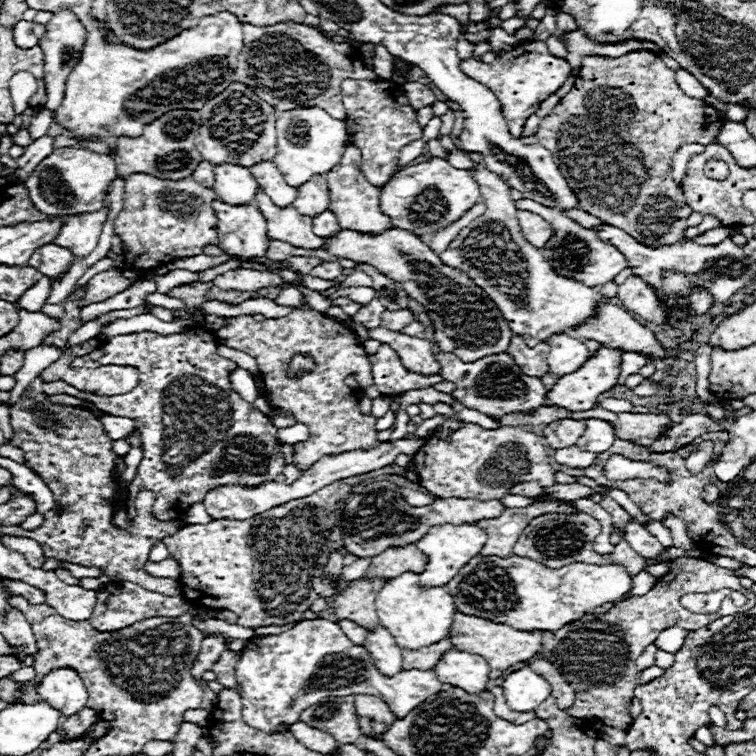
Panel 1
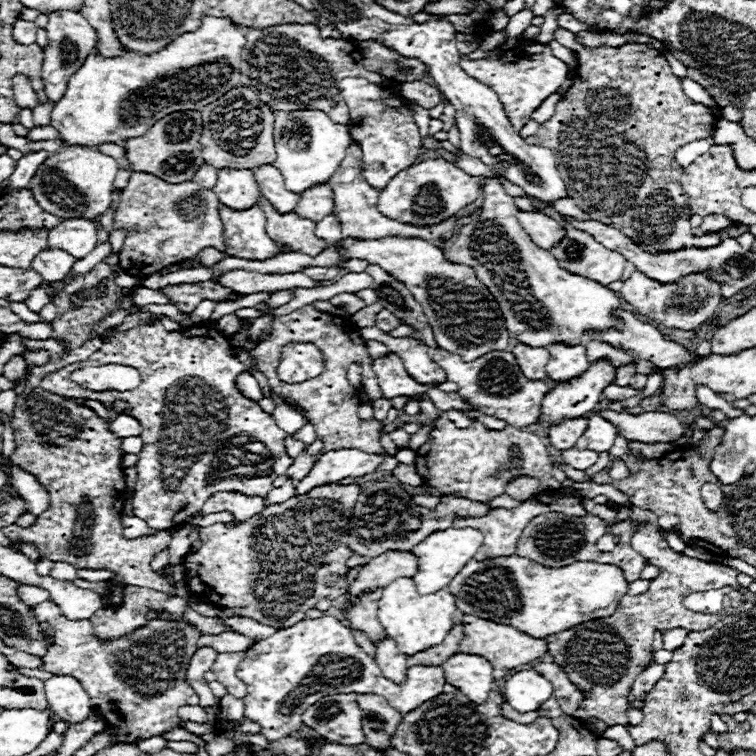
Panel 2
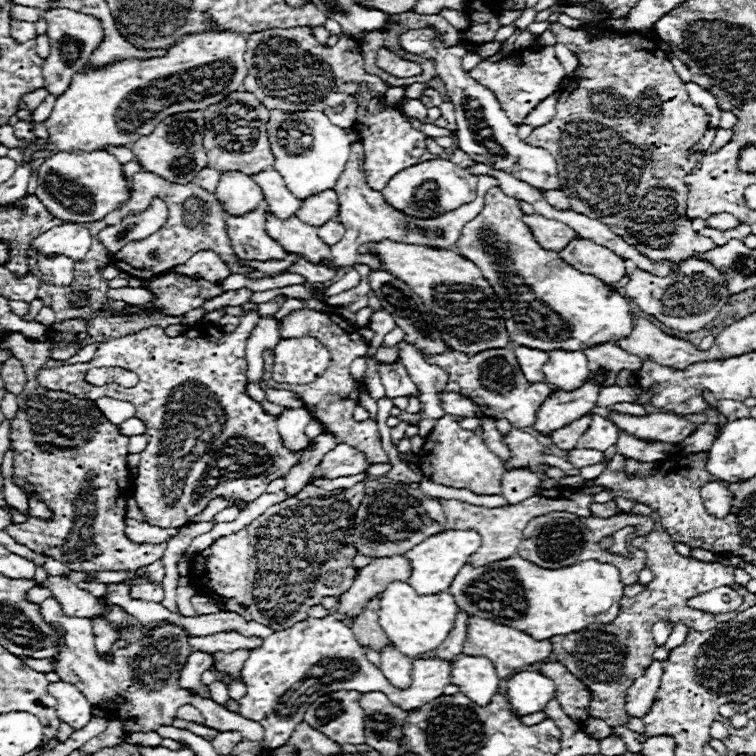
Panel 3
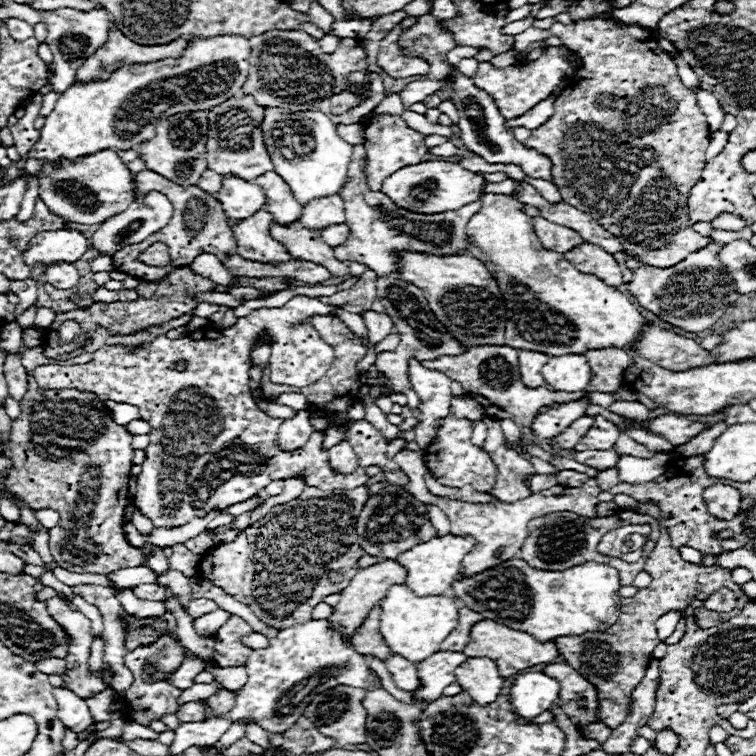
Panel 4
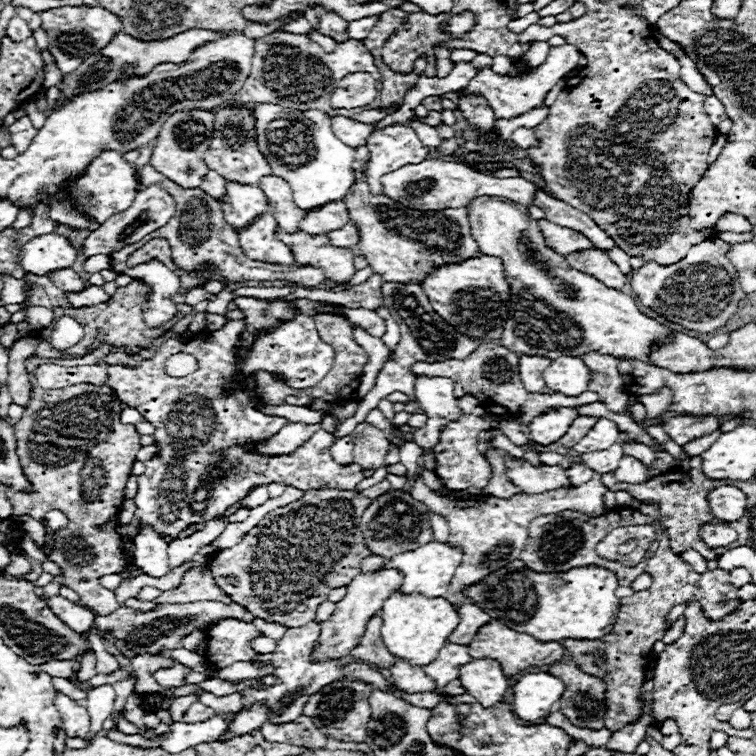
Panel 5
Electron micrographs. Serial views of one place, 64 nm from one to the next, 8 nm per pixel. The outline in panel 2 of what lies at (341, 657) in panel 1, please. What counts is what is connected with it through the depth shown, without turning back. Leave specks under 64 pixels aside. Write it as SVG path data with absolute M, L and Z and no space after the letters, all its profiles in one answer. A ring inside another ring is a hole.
M322 616L316 620L304 618L302 622L286 628L286 630L278 630L270 638L256 642L252 648L246 650L246 658L240 662L236 674L248 686L248 694L242 698L244 700L244 718L258 722L262 728L262 733L269 741L282 738L284 730L298 730L302 726L304 710L328 694L352 692L378 694L378 696L384 696L388 702L392 702L394 710L398 710L400 714L408 714L410 710L414 710L422 702L442 694L442 688L446 684L444 672L440 666L414 666L414 668L408 668L404 684L390 682L388 678L382 676L376 662L354 642L350 628L346 628L334 616Z

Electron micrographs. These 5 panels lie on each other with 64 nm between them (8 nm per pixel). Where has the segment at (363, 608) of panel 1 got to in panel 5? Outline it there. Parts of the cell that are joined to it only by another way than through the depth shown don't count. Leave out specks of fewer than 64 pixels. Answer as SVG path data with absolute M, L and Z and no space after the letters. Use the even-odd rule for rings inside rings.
M374 616L368 626L366 626L366 632L364 636L360 638L360 644L352 650L352 656L358 660L358 662L366 662L366 664L372 664L374 668L392 668L394 666L394 656L388 652L388 648L384 646L382 638L380 638L380 616Z

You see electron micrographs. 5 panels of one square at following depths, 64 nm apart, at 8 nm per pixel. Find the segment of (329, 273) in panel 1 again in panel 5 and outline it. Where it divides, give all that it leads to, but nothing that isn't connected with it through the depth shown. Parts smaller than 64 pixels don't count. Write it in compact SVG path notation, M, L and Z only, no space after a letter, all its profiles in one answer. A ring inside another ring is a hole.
M150 164L142 166L138 170L138 182L142 186L150 186L150 184L160 184L162 188L166 188L174 200L176 200L176 214L174 218L168 222L168 226L164 226L162 230L156 230L154 234L148 234L146 238L142 238L142 242L124 246L122 250L110 254L110 262L112 262L112 270L116 270L118 274L126 274L130 276L130 268L126 266L126 256L132 250L138 250L144 242L152 240L152 238L164 238L168 240L170 248L172 248L172 260L180 270L190 270L190 272L200 272L206 282L218 280L218 282L246 282L246 280L286 280L292 284L300 284L306 288L316 288L318 284L322 284L326 280L324 272L312 266L280 266L280 264L268 264L268 262L258 262L248 258L242 252L242 246L238 242L238 234L236 230L226 224L224 216L222 216L222 208L220 202L210 198L206 192L202 192L200 188L194 190L186 190L182 186L178 186L176 182L170 182L164 174L158 174Z

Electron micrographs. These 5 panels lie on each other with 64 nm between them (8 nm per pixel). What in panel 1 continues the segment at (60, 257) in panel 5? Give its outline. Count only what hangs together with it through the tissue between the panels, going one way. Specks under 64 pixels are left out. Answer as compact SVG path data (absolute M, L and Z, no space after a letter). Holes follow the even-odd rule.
M106 208L92 214L70 216L62 224L62 230L58 232L58 238L54 238L54 242L58 242L58 246L62 248L68 248L74 256L84 258L96 248L104 220Z

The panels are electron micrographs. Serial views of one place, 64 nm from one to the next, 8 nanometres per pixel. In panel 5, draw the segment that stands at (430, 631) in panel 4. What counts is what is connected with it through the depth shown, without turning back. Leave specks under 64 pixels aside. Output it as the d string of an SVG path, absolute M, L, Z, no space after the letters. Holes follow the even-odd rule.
M394 592L382 606L382 640L394 658L410 662L412 666L426 666L438 658L444 642L448 640L450 632L458 626L458 612L446 598L426 598L420 594L402 596Z

